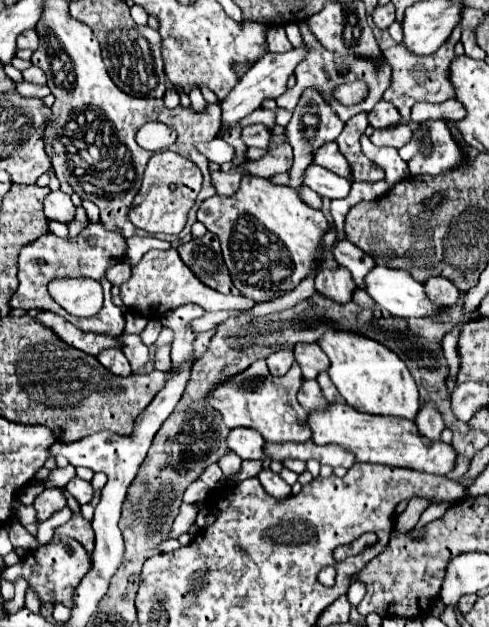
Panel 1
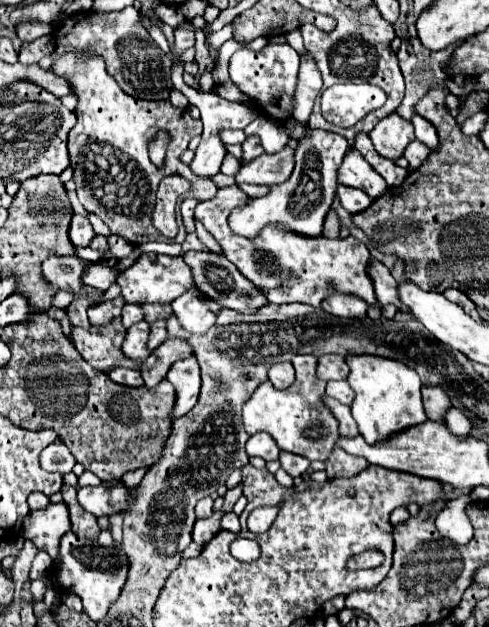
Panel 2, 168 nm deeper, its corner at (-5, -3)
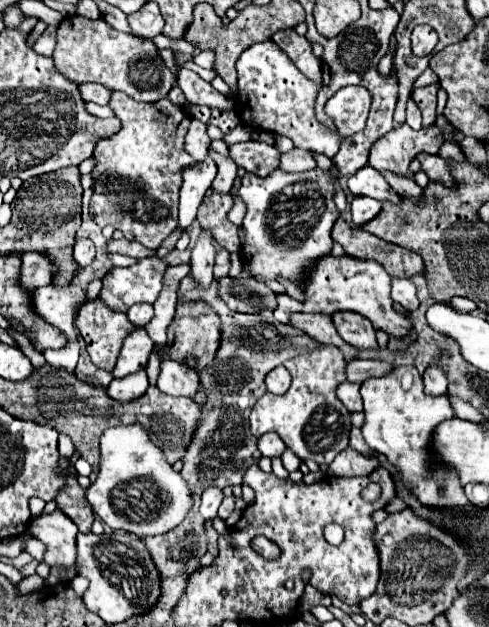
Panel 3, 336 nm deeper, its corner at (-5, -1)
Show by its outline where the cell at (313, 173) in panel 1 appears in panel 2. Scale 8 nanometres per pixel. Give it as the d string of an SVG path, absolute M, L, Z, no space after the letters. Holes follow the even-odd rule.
M338 185L338 193L336 195L342 201L342 207L348 213L352 213L352 215L366 211L366 207L370 207L370 203L374 201L364 191L354 191L352 187L342 187L342 185Z

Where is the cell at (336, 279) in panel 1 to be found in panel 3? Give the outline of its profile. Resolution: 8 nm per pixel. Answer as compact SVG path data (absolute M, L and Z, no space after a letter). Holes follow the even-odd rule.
M338 311L338 313L332 315L332 321L336 325L338 335L348 345L354 345L354 347L360 347L360 349L368 349L368 347L376 349L378 347L376 337L374 337L374 327L360 313Z

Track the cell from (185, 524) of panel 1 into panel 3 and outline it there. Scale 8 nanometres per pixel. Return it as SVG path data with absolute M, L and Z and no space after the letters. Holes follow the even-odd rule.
M208 487L208 489L202 493L202 501L200 501L200 513L202 513L202 517L204 517L204 519L216 517L222 499L224 499L222 489L218 489L218 487Z

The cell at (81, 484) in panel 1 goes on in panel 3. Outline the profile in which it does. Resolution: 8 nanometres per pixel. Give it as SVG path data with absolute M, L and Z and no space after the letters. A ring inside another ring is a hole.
M140 425L110 427L102 433L98 479L86 489L92 511L110 527L134 535L158 535L174 529L192 507L186 481L172 471L162 451L148 439Z

